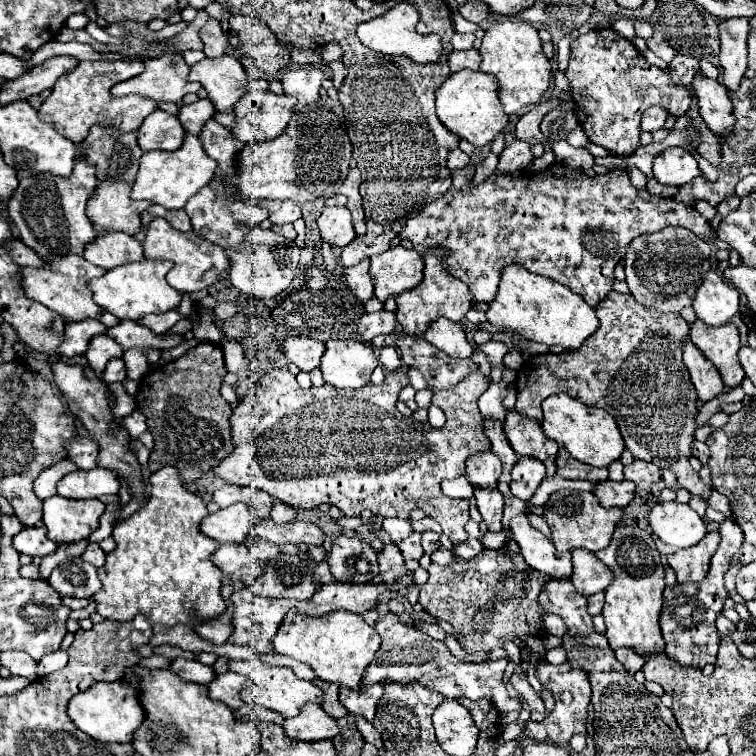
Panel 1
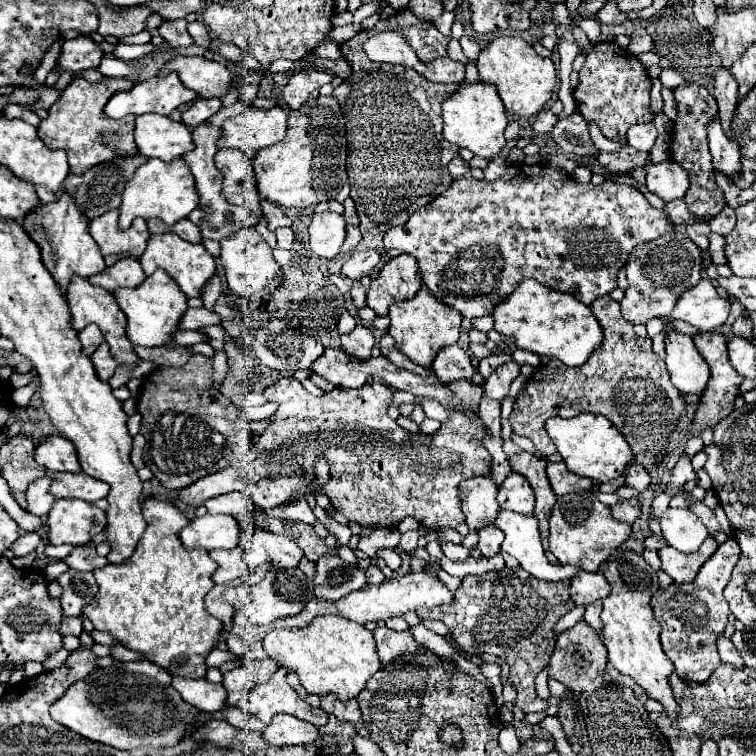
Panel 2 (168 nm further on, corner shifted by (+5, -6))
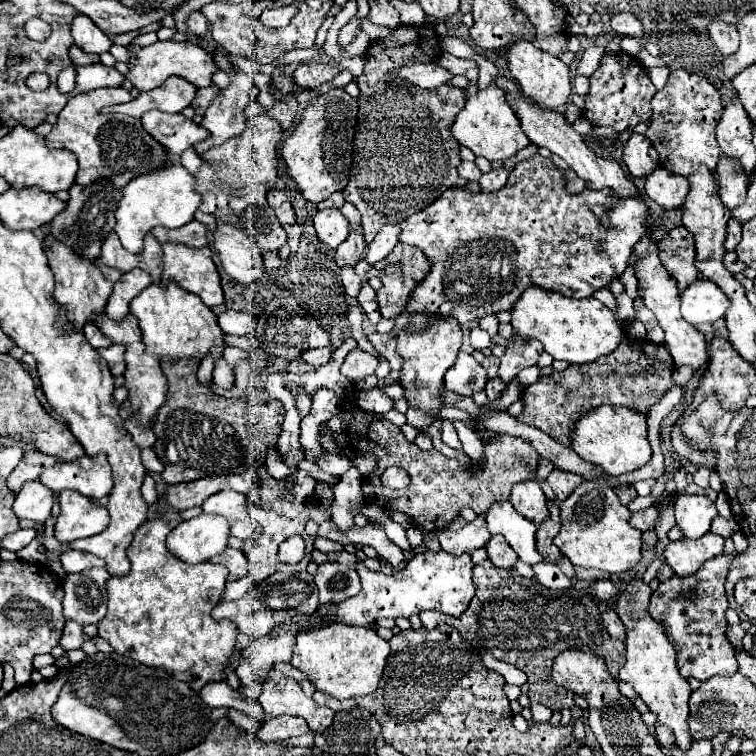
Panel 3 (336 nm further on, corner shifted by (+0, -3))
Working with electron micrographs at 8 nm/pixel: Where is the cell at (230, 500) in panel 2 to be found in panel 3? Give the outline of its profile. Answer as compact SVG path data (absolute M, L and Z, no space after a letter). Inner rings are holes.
M237 491L215 493L209 499L205 499L201 509L205 513L219 513L219 515L227 517L233 537L249 541L249 539L255 539L261 535L261 527L247 513L249 501L243 493L237 493Z

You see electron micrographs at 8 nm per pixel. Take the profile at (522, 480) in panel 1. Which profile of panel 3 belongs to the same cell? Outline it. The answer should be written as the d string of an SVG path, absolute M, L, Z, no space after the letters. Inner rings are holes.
M537 481L513 485L513 491L511 491L511 499L509 501L513 503L513 507L525 519L529 519L535 525L541 525L549 517L545 493L543 493L543 489L539 487Z

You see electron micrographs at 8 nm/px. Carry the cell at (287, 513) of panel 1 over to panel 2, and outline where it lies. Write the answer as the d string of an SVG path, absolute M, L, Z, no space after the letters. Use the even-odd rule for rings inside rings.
M300 498L296 502L290 502L286 506L266 510L266 514L274 516L274 518L282 518L282 520L298 520L298 522L308 522L308 524L316 522L314 512L312 512L312 508L308 506L308 502L304 498Z

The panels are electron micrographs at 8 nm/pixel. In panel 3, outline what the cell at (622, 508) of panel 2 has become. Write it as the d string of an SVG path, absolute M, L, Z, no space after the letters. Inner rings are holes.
M647 507L647 509L643 509L643 511L633 513L633 517L631 517L631 527L639 529L641 533L645 533L645 531L655 529L657 521L659 521L659 511L657 511L657 507Z

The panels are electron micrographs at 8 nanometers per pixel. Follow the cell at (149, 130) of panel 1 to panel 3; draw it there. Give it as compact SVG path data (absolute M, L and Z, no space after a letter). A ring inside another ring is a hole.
M147 111L141 117L141 123L161 145L165 145L171 155L181 155L187 147L209 137L205 127L195 125L181 113L171 115L161 111Z

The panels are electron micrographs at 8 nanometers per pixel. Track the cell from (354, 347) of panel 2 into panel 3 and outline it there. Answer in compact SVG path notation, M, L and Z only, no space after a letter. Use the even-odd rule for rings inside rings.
M357 347L357 349L353 349L353 351L347 353L347 357L345 357L343 365L341 365L341 373L347 379L351 379L351 381L361 381L367 375L373 375L375 369L377 369L377 365L379 365L379 361L373 355L365 353L365 351L361 351Z

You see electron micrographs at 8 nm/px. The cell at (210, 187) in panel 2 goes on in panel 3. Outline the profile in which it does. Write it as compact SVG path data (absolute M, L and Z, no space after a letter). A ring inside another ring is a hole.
M241 69L231 71L229 79L231 83L219 91L217 99L213 99L213 103L207 107L203 115L201 125L211 133L211 137L195 145L197 153L213 145L221 145L223 139L229 139L235 135L233 131L245 131L243 111L257 89L255 89L253 77Z

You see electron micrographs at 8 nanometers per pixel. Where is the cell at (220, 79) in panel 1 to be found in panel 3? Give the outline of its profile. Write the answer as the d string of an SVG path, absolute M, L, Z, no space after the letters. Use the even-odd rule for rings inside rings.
M171 39L171 41L157 41L149 47L127 45L127 51L129 51L129 61L127 61L129 71L125 77L139 91L151 91L153 87L163 85L163 81L173 75L187 79L195 87L207 87L207 85L211 85L211 75L217 69L217 65L211 61L209 53L193 43L177 43Z

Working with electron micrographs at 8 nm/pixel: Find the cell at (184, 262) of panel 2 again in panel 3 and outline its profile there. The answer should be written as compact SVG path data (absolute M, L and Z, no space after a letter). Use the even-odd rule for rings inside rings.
M181 243L163 245L163 281L175 281L181 289L195 293L207 307L223 303L219 273L209 247L191 249Z

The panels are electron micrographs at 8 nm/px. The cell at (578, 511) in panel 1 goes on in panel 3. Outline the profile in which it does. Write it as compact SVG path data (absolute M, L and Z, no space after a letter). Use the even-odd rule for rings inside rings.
M585 481L575 487L559 509L563 527L555 537L555 545L573 565L595 567L611 575L619 575L633 569L641 561L641 531L629 525L631 511L619 503L611 487Z

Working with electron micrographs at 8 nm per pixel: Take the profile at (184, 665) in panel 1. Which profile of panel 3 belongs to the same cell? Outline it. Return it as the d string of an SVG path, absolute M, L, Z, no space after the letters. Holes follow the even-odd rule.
M225 681L219 683L209 683L201 689L201 699L205 699L205 703L209 703L211 707L227 707L227 709L237 709L247 713L249 717L253 717L255 721L263 721L263 707L259 701L245 697L241 691L231 689Z

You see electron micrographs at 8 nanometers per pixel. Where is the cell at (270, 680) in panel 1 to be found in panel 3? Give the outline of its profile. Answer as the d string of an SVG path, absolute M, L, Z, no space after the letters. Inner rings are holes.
M271 669L271 673L263 683L259 703L263 705L265 721L279 715L297 715L307 721L313 733L325 731L335 717L331 709L319 707L311 697L307 697L295 679L275 669Z

